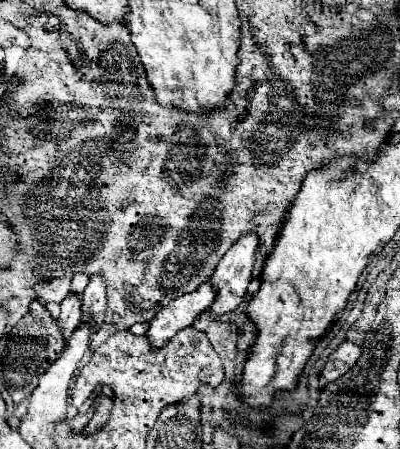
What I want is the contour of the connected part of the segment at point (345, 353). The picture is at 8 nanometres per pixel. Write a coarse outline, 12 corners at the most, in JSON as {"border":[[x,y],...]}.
{"border":[[342,341],[328,357],[322,377],[332,383],[346,373],[362,349]]}

